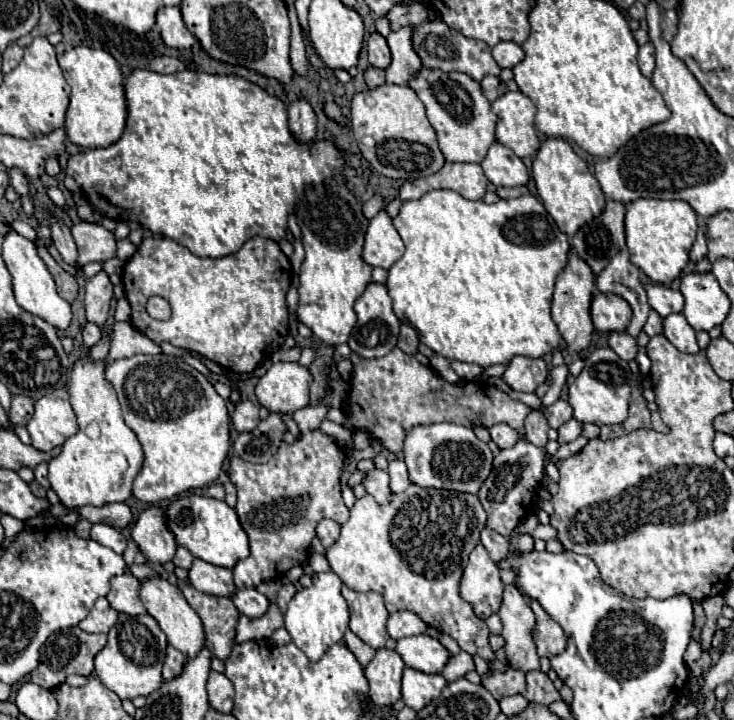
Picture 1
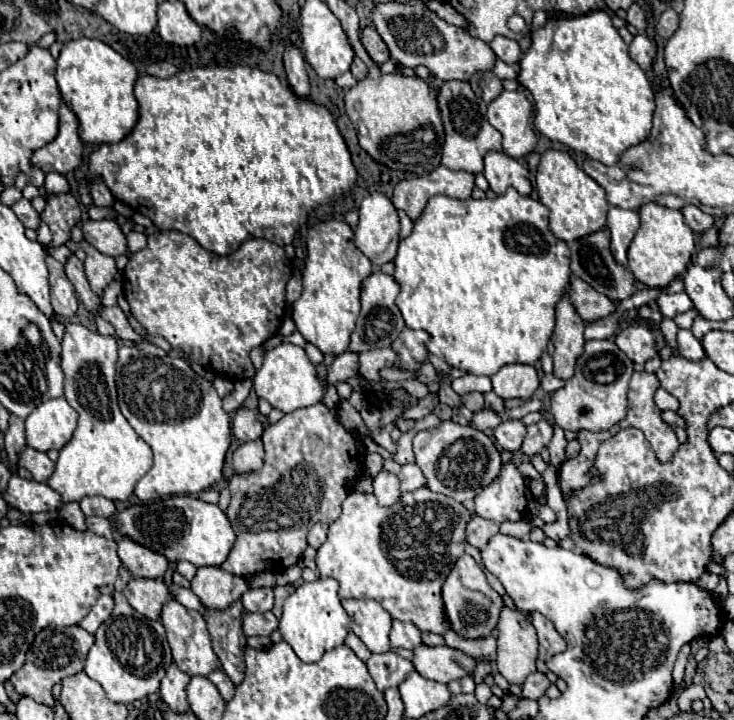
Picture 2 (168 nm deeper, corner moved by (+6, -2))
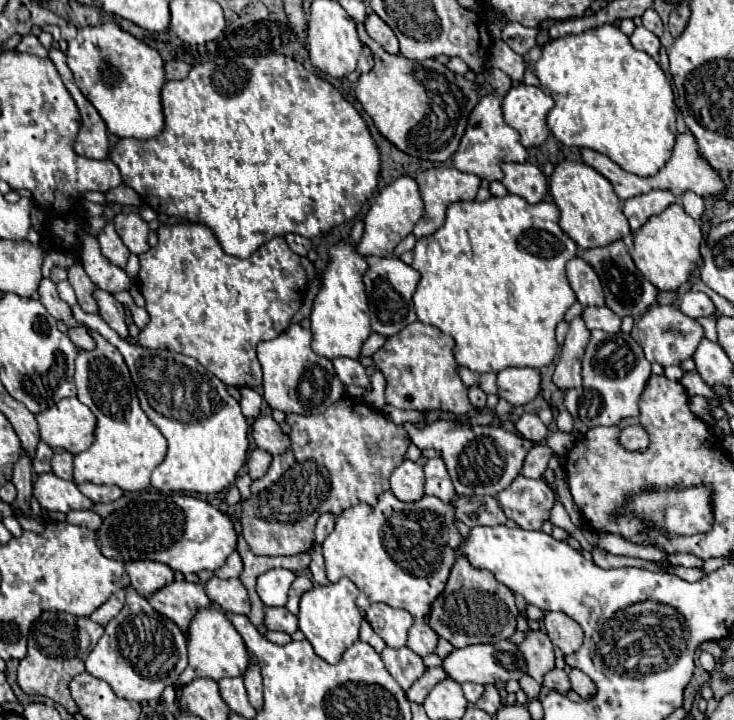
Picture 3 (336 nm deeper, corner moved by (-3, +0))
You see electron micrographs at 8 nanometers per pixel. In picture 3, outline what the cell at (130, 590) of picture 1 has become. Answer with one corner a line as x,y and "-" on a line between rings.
171,582
151,596
147,596
149,604
161,612
163,616
171,618
181,630
187,630
189,620
193,618
193,612
199,608
211,606
211,600
207,598
203,584
191,584
191,582

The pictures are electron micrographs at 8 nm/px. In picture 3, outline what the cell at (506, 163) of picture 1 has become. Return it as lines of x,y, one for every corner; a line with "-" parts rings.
503,162
501,170
503,170
501,184
507,188
509,194
517,194
525,198
529,204
537,204
543,200
547,192
547,178
537,166
529,162
523,162
523,164

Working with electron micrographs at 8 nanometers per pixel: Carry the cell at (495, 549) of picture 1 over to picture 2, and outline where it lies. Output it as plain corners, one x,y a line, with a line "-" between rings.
472,514
470,522
466,526
466,542
476,546
478,550
482,550
496,532
498,532
498,524
494,524
492,520
480,518
478,514

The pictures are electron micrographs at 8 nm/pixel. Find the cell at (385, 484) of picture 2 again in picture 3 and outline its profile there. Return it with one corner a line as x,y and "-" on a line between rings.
403,460
391,474
391,492
401,502
415,502
423,492
423,468
411,460

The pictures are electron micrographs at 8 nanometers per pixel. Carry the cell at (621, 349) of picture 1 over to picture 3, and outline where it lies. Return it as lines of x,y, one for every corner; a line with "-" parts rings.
651,306
647,310
647,314
643,314
633,330
631,336
637,340
637,344
643,348
645,358
649,362
657,362
661,366
669,366
669,364
679,364
681,360
687,360
693,356
693,352
697,350
697,344
703,338
703,328
689,316
681,314
677,308
673,306

